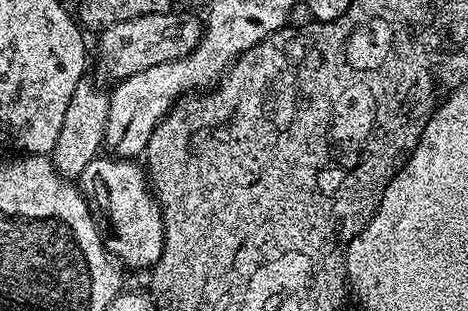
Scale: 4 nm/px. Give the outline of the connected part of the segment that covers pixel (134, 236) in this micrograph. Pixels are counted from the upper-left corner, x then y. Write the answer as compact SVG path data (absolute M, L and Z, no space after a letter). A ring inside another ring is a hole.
M97 155L93 161L86 163L86 167L80 172L78 188L80 194L86 199L92 217L100 226L105 250L125 270L145 269L145 271L148 271L155 267L164 250L164 216L160 214L160 204L156 202L149 186L145 166L136 164L140 163L123 157Z

